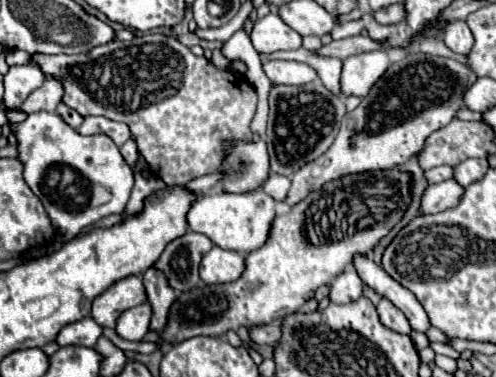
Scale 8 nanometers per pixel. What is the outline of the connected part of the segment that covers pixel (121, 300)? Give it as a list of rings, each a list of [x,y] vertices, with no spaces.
[[[127,276],[111,284],[103,294],[99,294],[91,304],[91,318],[99,326],[113,328],[117,316],[125,308],[133,308],[145,302],[145,288],[139,276]]]

